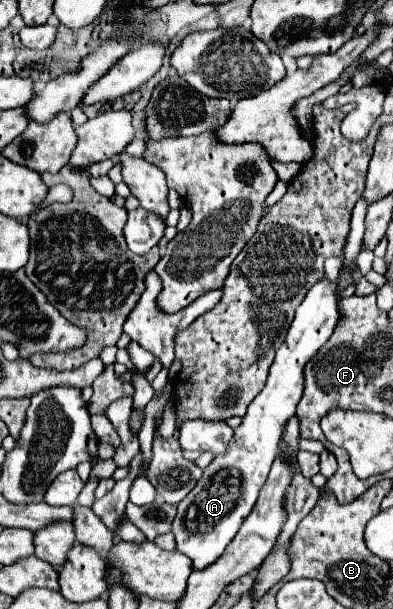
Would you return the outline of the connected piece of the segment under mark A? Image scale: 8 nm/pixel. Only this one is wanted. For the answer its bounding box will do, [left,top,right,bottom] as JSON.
[171,278,339,570]

